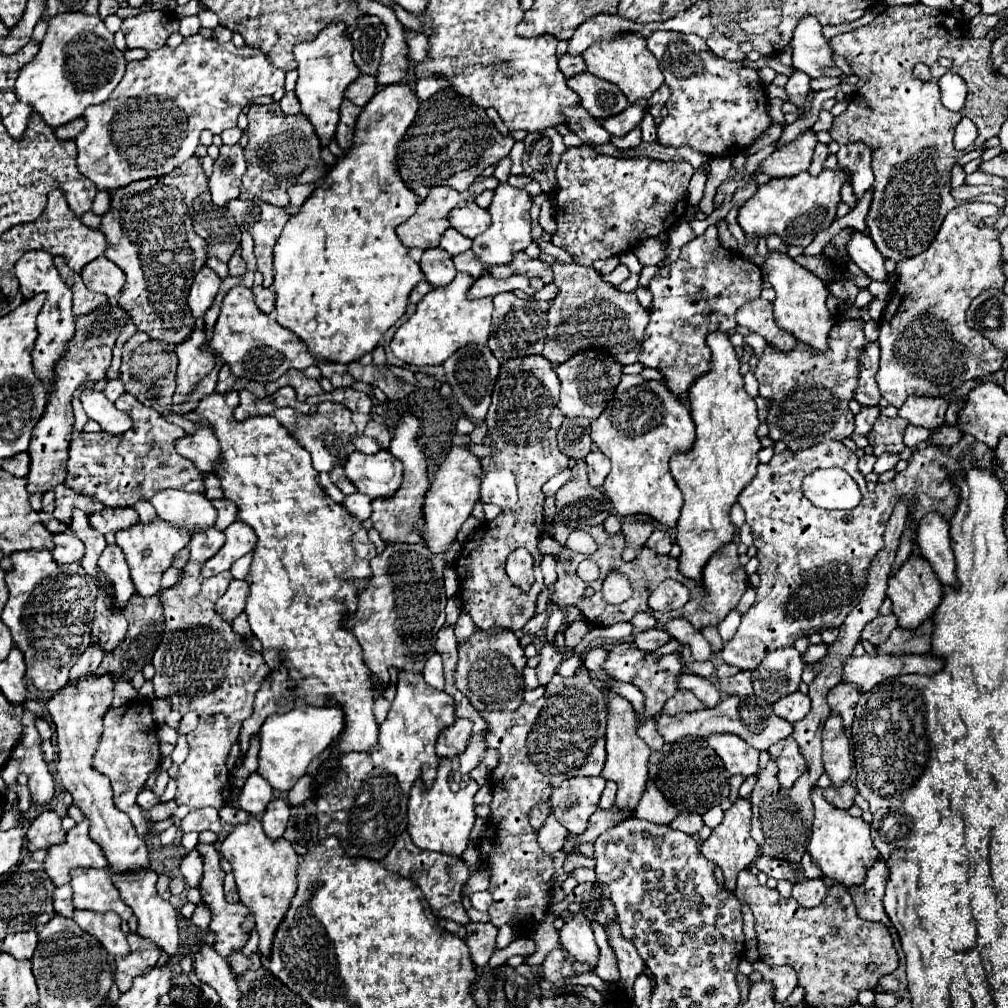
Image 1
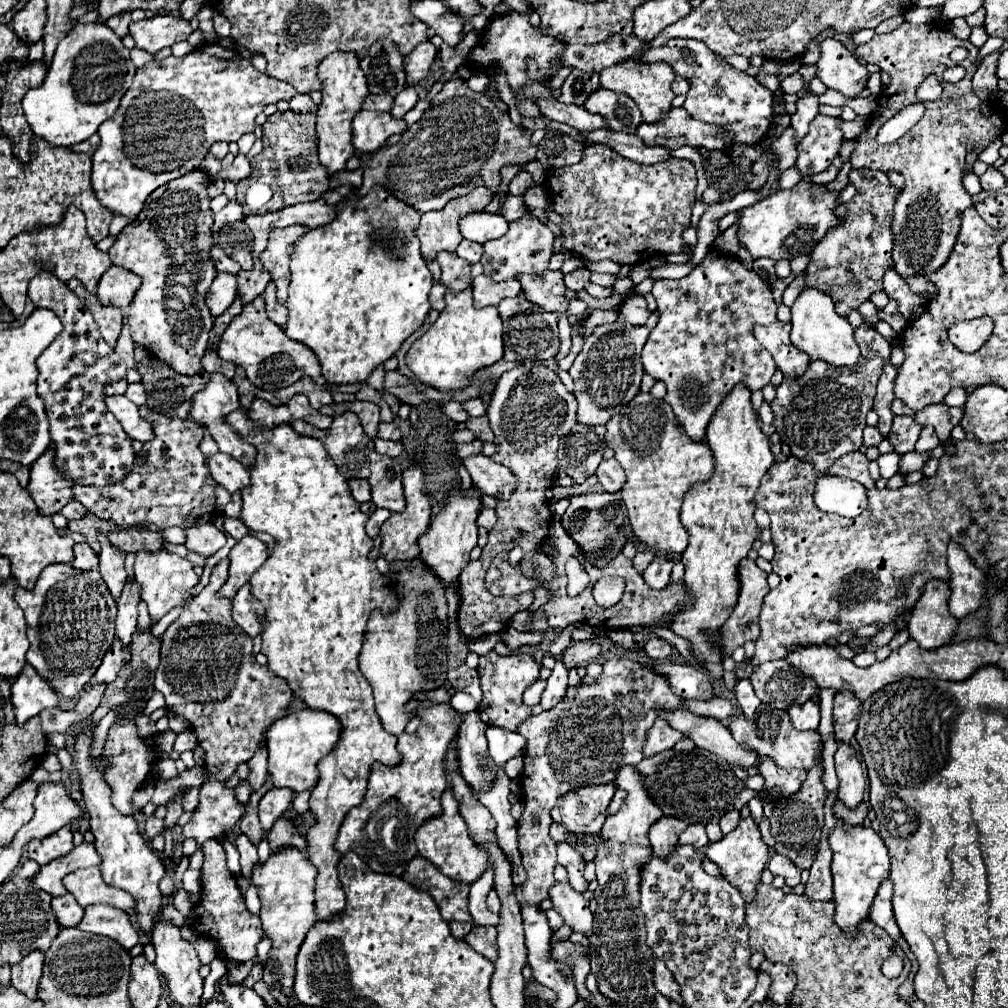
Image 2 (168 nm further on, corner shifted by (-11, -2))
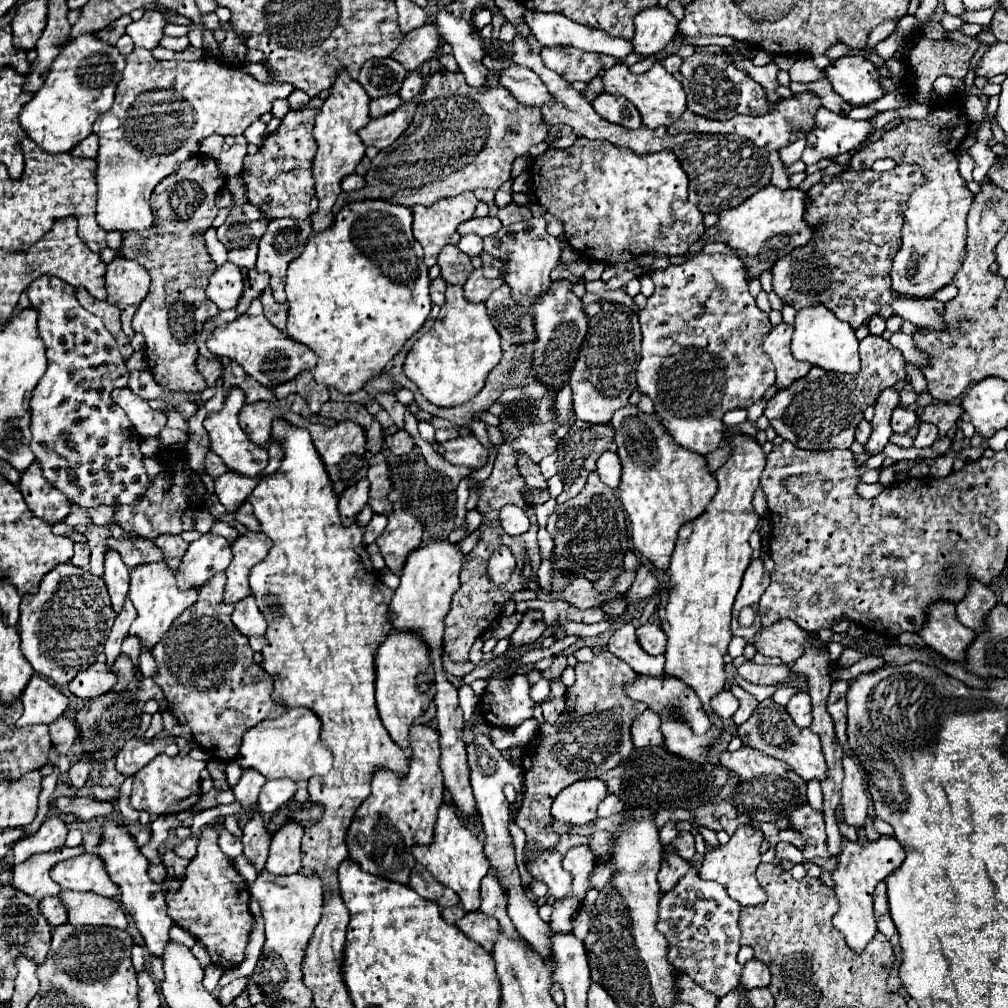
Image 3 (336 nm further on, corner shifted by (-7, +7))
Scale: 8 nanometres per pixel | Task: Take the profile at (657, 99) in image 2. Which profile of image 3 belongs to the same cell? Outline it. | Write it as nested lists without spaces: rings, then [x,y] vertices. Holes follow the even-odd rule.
[[[617,63],[609,71],[605,71],[603,85],[605,85],[607,93],[611,93],[611,95],[623,95],[625,99],[629,99],[639,109],[643,125],[649,127],[649,129],[657,129],[659,125],[667,125],[669,127],[687,109],[687,105],[685,105],[685,91],[683,91],[681,83],[673,75],[669,75],[661,63],[655,63],[643,75],[631,75],[627,65]]]

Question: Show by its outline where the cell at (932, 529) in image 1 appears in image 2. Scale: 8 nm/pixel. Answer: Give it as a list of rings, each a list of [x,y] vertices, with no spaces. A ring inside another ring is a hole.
[[[953,540],[949,542],[947,550],[947,566],[951,572],[949,610],[957,620],[961,620],[963,616],[975,612],[981,606],[985,574],[973,564],[969,554]]]

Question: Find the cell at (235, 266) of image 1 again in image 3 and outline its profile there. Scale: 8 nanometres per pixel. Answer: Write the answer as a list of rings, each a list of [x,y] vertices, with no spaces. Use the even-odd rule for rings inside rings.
[[[243,269],[243,279],[245,279],[245,293],[243,293],[243,297],[241,297],[239,305],[237,305],[239,315],[243,315],[249,309],[251,301],[255,297],[261,297],[261,293],[269,287],[269,275],[259,273],[255,269]]]

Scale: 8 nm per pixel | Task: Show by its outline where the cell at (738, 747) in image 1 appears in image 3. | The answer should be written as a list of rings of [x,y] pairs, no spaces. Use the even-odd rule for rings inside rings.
[[[639,675],[633,681],[625,683],[625,691],[631,699],[647,703],[655,713],[661,713],[663,709],[681,711],[683,719],[697,735],[703,735],[711,725],[695,691],[671,675],[663,675],[663,679]]]

